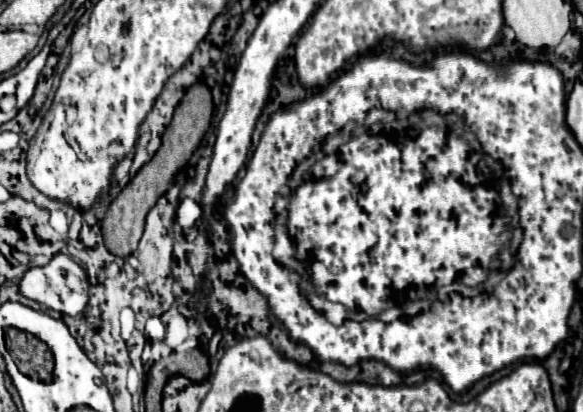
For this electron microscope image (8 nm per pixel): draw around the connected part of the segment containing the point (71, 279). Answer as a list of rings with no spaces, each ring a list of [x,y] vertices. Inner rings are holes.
[[[55,256],[47,266],[27,270],[21,280],[21,292],[41,306],[69,316],[81,314],[89,302],[89,290],[77,290],[77,276],[73,276],[69,256]]]

